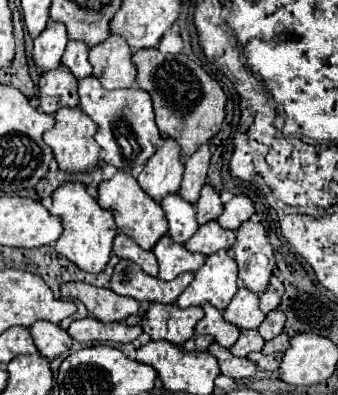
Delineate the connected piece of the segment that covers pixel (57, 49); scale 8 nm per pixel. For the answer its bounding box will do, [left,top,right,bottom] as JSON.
[32,22,68,74]

